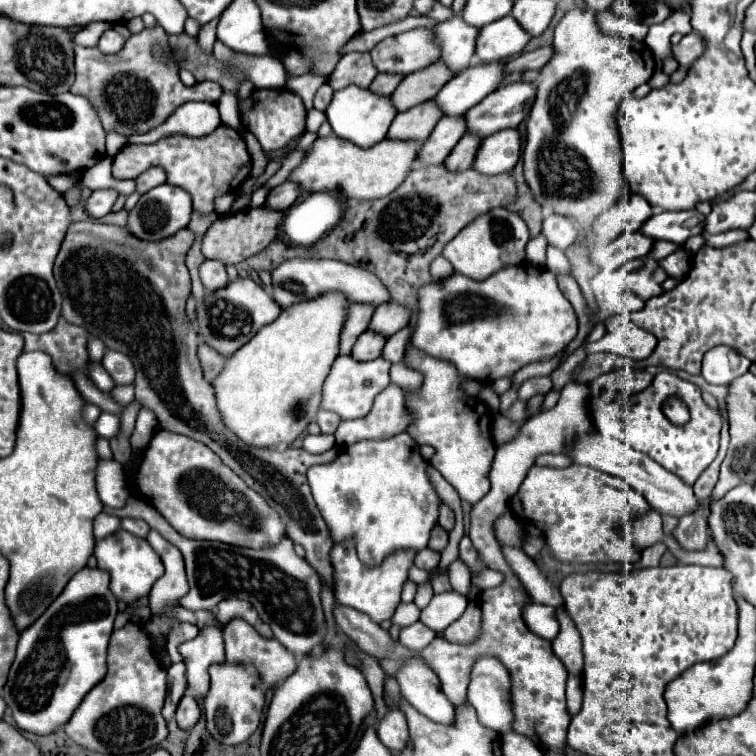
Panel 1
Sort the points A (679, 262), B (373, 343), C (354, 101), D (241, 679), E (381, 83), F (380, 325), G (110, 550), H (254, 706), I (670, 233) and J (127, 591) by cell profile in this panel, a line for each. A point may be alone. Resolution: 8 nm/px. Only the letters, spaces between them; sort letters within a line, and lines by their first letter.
A
B
C
D H
E
F
G J
I

